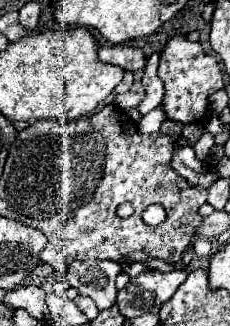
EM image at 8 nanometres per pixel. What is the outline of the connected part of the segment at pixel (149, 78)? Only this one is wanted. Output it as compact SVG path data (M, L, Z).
M154 52L154 54L148 58L146 70L144 70L144 78L142 78L146 98L144 98L144 102L138 106L140 114L146 114L146 112L150 112L152 108L156 108L158 104L162 104L164 88L162 88L162 80L158 78L156 70L158 70L158 54Z

